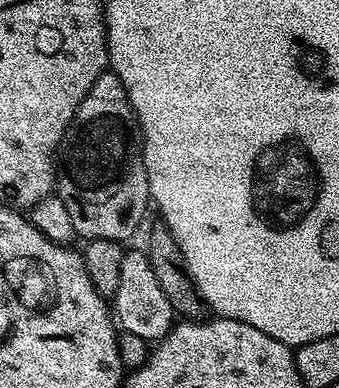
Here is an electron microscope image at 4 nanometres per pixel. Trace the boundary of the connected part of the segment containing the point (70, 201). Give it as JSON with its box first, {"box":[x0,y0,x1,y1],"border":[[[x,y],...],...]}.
{"box":[55,68,151,243],"border":[[[109,68],[97,76],[97,80],[93,80],[93,88],[89,88],[85,100],[81,100],[73,120],[67,126],[57,155],[55,190],[65,208],[69,208],[76,235],[83,240],[100,238],[126,243],[127,238],[138,232],[147,214],[147,206],[149,210],[151,193],[143,159],[143,133],[133,112],[133,104],[129,104],[125,84],[121,84],[121,80]]]}

